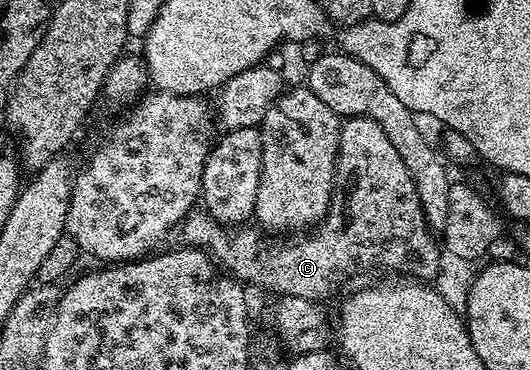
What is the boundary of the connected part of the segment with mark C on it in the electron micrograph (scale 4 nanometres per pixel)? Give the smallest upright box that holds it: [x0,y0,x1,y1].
[180,116,440,301]

